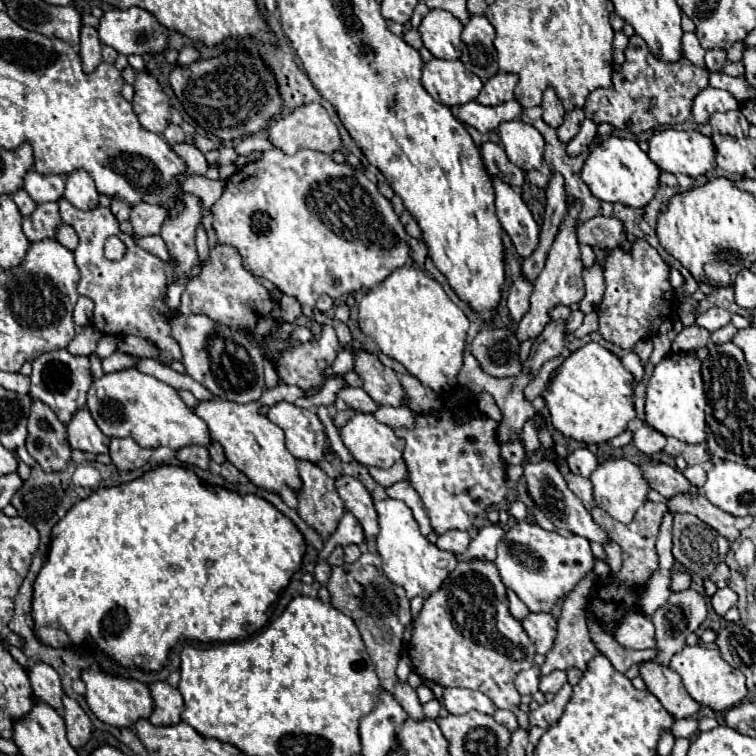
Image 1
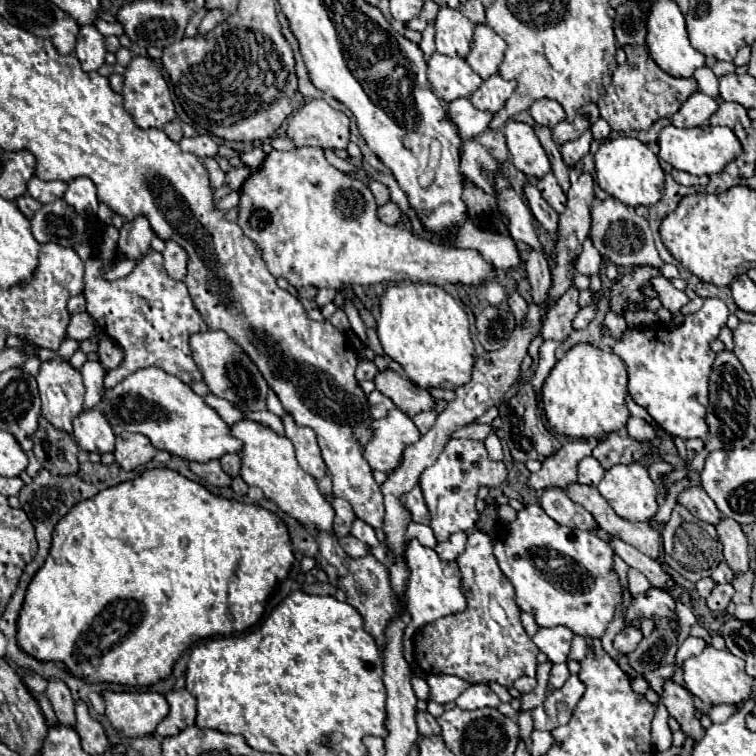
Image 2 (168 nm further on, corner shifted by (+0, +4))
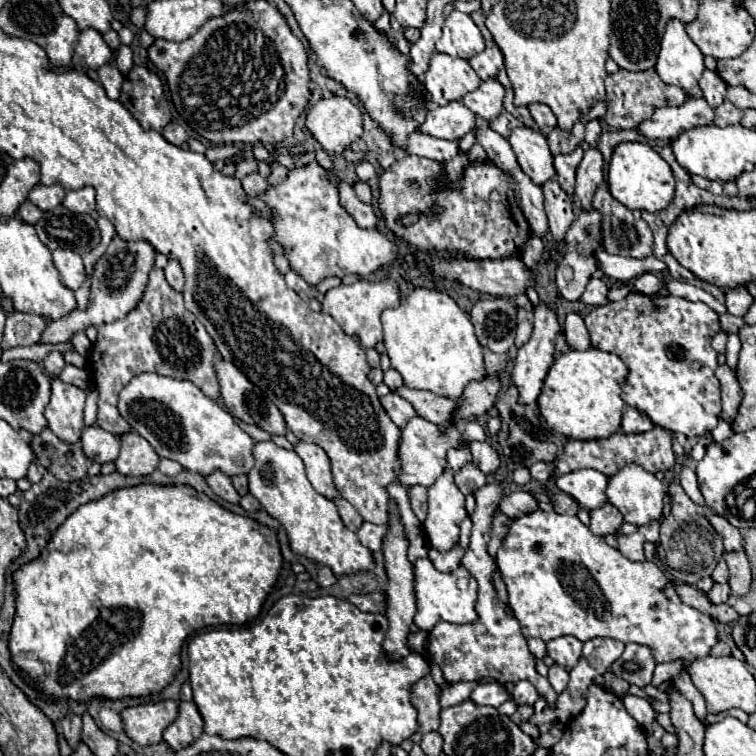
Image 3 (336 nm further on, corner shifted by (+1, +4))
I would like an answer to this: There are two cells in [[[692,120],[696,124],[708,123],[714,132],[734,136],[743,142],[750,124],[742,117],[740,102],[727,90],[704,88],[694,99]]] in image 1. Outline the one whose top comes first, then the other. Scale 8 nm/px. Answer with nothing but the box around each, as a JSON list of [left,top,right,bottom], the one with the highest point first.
[[692,85,740,124],[708,109,750,142]]

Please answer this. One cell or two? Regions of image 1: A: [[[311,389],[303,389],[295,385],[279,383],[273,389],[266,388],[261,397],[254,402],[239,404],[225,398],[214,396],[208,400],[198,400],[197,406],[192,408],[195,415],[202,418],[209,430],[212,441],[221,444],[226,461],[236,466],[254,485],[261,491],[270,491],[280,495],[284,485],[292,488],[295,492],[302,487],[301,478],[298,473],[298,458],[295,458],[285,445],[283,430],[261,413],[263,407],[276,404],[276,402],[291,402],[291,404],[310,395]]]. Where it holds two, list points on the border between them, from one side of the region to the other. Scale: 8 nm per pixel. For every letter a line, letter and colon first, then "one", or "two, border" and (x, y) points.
A: one

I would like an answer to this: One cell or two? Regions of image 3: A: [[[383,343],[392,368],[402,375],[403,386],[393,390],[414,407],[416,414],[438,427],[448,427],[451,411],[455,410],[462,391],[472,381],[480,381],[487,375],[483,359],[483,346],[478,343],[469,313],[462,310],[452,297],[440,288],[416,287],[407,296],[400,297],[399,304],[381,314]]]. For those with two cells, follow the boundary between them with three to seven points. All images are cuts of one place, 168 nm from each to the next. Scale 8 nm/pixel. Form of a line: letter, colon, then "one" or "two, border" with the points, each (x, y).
A: two, border (403, 385), (415, 389), (426, 389), (456, 401)

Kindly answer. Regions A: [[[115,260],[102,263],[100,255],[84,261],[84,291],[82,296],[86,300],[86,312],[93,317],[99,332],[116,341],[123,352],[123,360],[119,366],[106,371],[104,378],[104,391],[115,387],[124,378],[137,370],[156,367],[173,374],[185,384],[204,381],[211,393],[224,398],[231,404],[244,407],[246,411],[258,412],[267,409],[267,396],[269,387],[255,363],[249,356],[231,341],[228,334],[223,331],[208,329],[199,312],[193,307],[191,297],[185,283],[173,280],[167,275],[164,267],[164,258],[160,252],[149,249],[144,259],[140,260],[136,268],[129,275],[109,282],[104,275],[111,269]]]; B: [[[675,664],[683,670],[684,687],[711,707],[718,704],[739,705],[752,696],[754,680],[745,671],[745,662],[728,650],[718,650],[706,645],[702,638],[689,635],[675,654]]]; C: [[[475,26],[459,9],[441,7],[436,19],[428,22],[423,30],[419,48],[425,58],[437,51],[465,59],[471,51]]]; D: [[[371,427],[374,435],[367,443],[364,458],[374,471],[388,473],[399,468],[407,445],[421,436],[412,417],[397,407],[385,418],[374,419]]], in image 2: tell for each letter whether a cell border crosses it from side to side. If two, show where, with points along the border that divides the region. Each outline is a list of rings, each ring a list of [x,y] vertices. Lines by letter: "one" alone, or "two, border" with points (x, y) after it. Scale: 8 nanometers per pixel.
A: two, border (208, 330), (195, 333), (189, 338), (189, 347), (203, 380)
B: two, border (706, 645), (697, 654), (690, 655), (681, 664), (682, 667)
C: two, border (435, 19), (434, 42), (436, 50)
D: one

